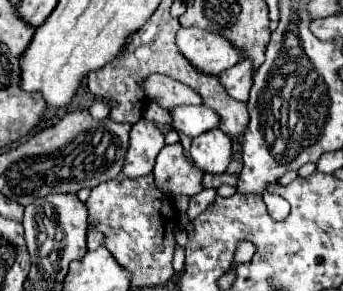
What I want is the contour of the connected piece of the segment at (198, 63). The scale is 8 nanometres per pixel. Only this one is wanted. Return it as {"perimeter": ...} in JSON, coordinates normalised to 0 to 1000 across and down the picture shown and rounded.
{"perimeter":[[[528,96],[516,110],[516,165],[569,234],[627,261],[703,206],[703,186],[662,131],[586,96]]]}

